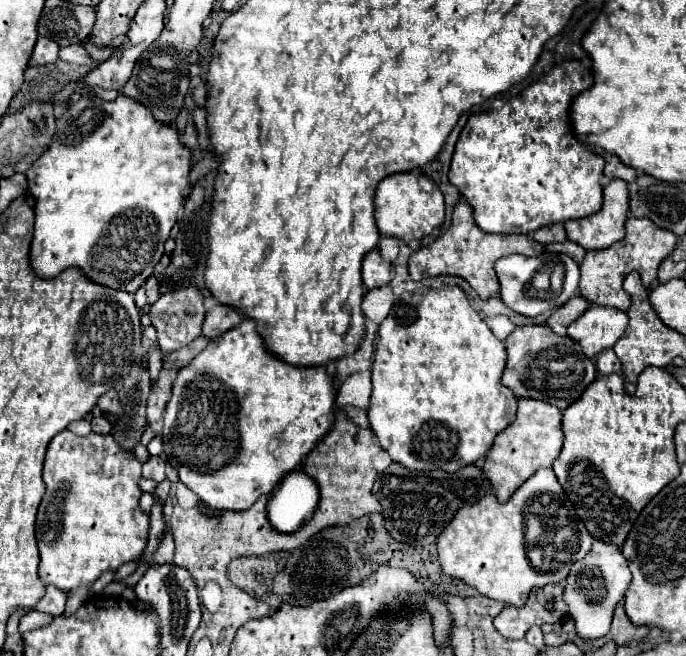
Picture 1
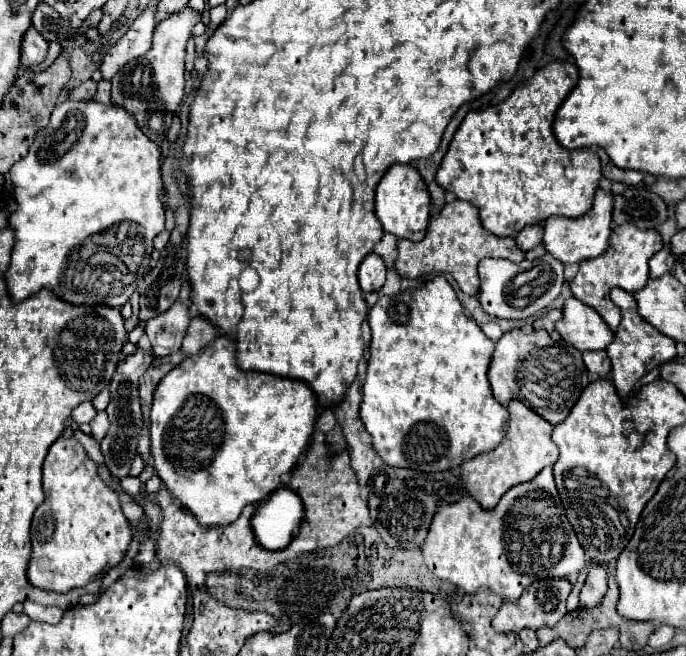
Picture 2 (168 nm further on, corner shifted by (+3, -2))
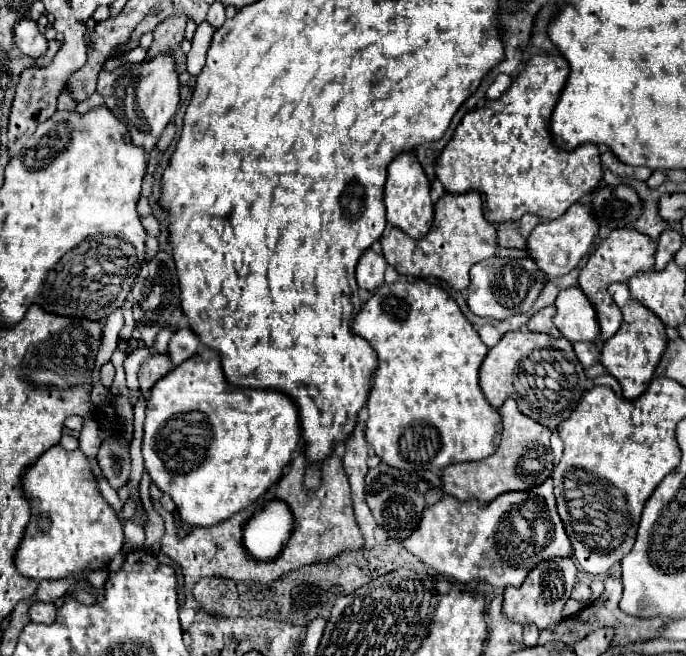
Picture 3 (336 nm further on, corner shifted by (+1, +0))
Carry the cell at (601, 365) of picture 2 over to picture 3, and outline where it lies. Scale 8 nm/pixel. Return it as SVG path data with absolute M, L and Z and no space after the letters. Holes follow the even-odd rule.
M573 343L573 349L577 353L577 359L583 363L583 367L591 367L597 365L601 359L601 349L597 343Z

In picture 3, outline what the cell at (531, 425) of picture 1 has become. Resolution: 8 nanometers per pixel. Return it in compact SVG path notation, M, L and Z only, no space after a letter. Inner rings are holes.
M507 399L499 409L503 419L503 437L499 449L483 461L455 463L443 469L443 489L447 495L459 501L477 501L481 507L489 505L497 495L507 491L531 489L543 483L553 471L553 451L551 451L551 431L545 425L523 415L513 399Z

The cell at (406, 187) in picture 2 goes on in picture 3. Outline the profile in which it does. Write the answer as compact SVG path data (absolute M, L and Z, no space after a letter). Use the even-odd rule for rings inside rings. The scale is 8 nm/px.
M401 153L391 161L385 181L385 207L387 207L387 221L393 227L407 233L409 237L421 239L429 233L433 223L433 201L429 193L429 179L413 153Z

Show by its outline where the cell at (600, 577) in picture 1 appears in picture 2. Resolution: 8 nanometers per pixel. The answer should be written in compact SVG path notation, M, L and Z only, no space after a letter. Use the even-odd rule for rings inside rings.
M587 565L589 567L589 575L587 581L579 593L579 605L581 607L597 607L597 603L601 603L605 591L607 591L607 573L611 573L609 567L599 567L597 565Z

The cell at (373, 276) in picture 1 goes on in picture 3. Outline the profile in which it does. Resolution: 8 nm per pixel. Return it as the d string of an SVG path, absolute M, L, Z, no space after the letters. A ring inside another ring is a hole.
M367 249L357 263L357 283L359 283L359 287L373 291L379 285L383 285L385 269L387 269L385 257L375 253L373 249Z

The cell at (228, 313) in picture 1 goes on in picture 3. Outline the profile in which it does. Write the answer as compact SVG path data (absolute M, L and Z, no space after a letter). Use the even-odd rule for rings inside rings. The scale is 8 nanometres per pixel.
M187 327L187 329L179 329L179 331L173 335L167 353L169 353L173 365L179 365L179 363L183 363L185 359L193 357L199 345L201 345L199 337L195 335L193 329Z

